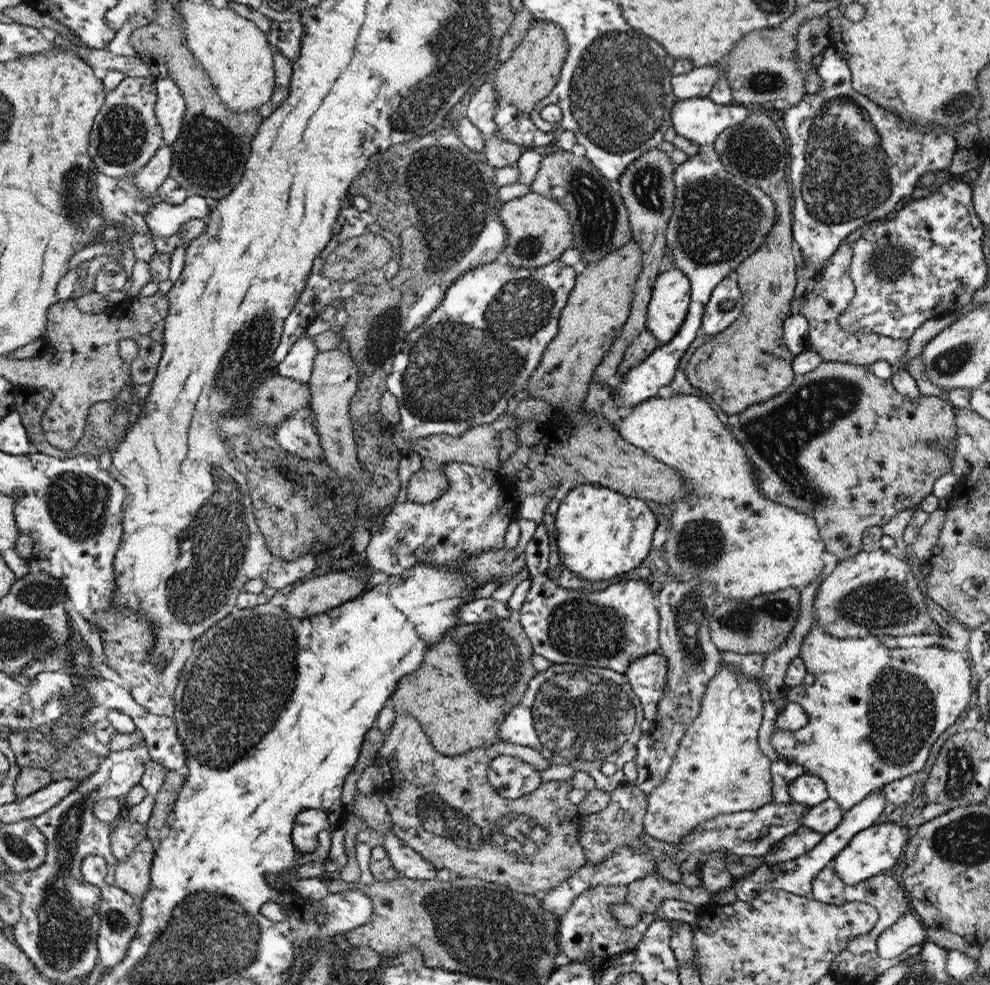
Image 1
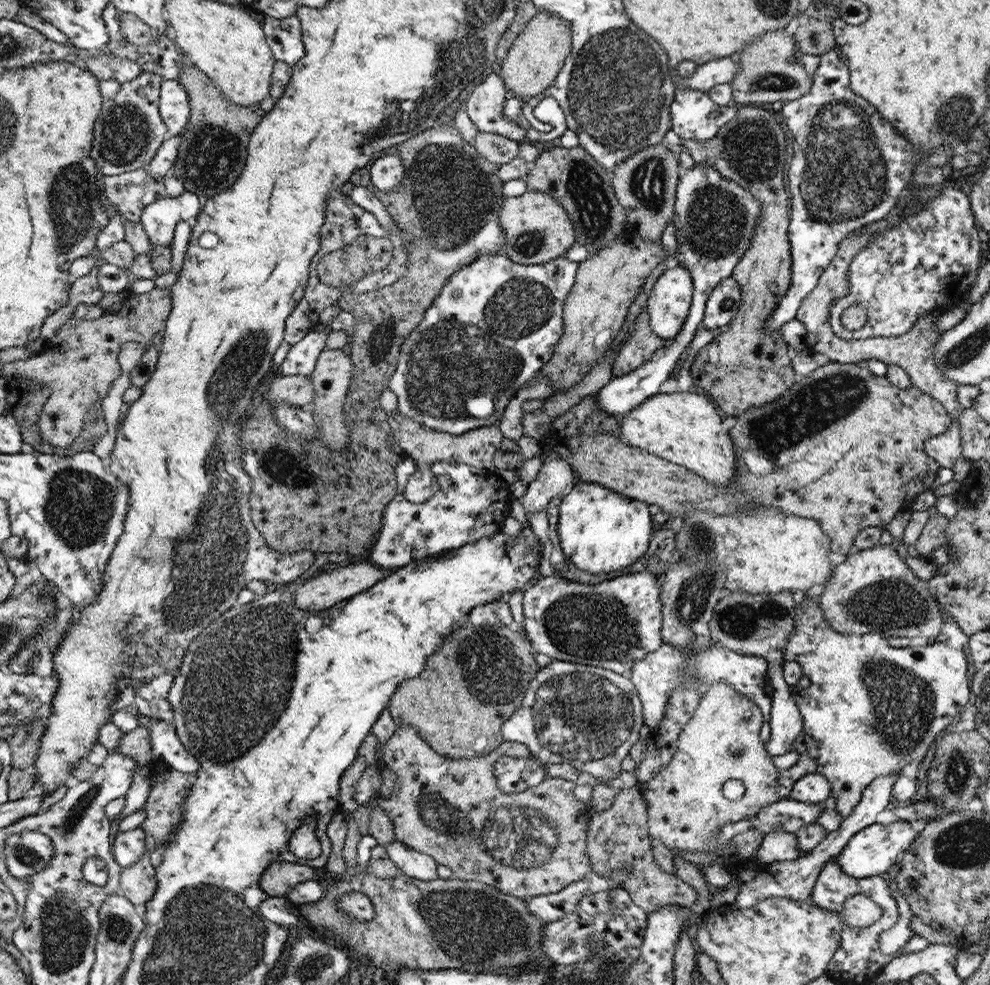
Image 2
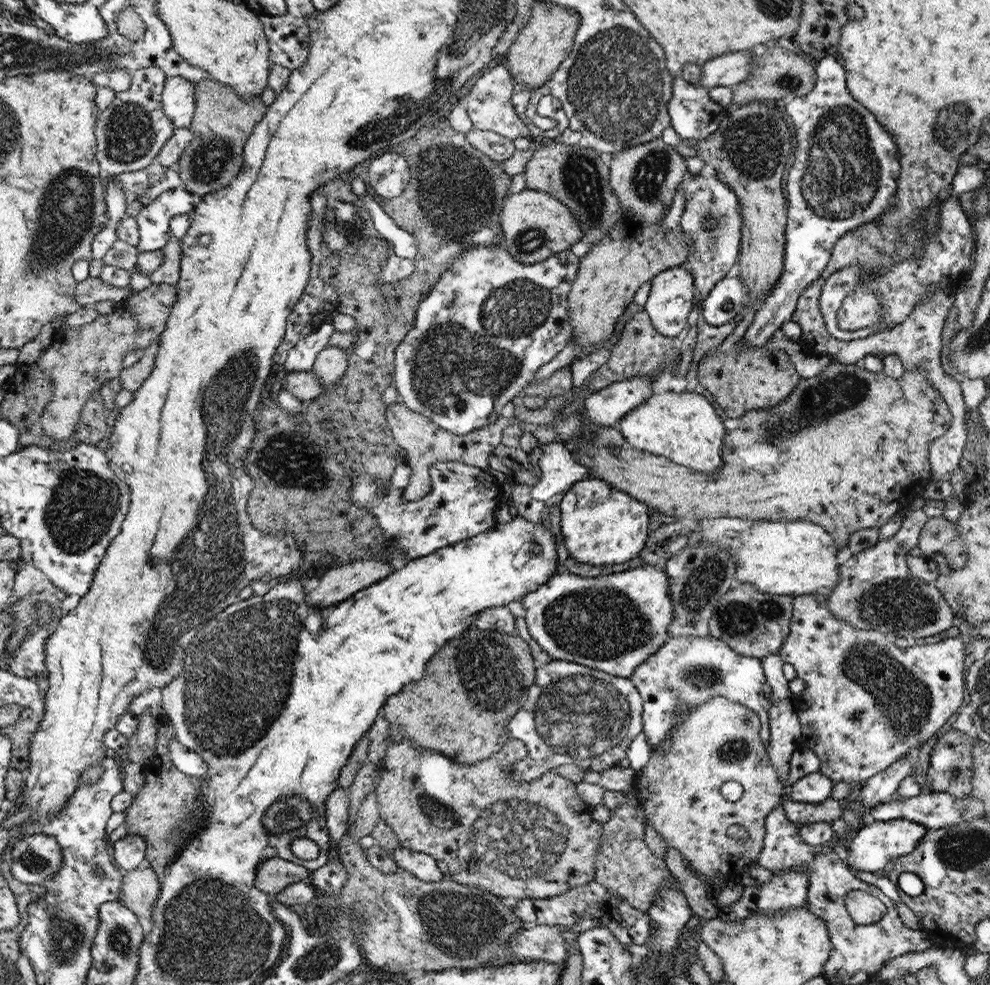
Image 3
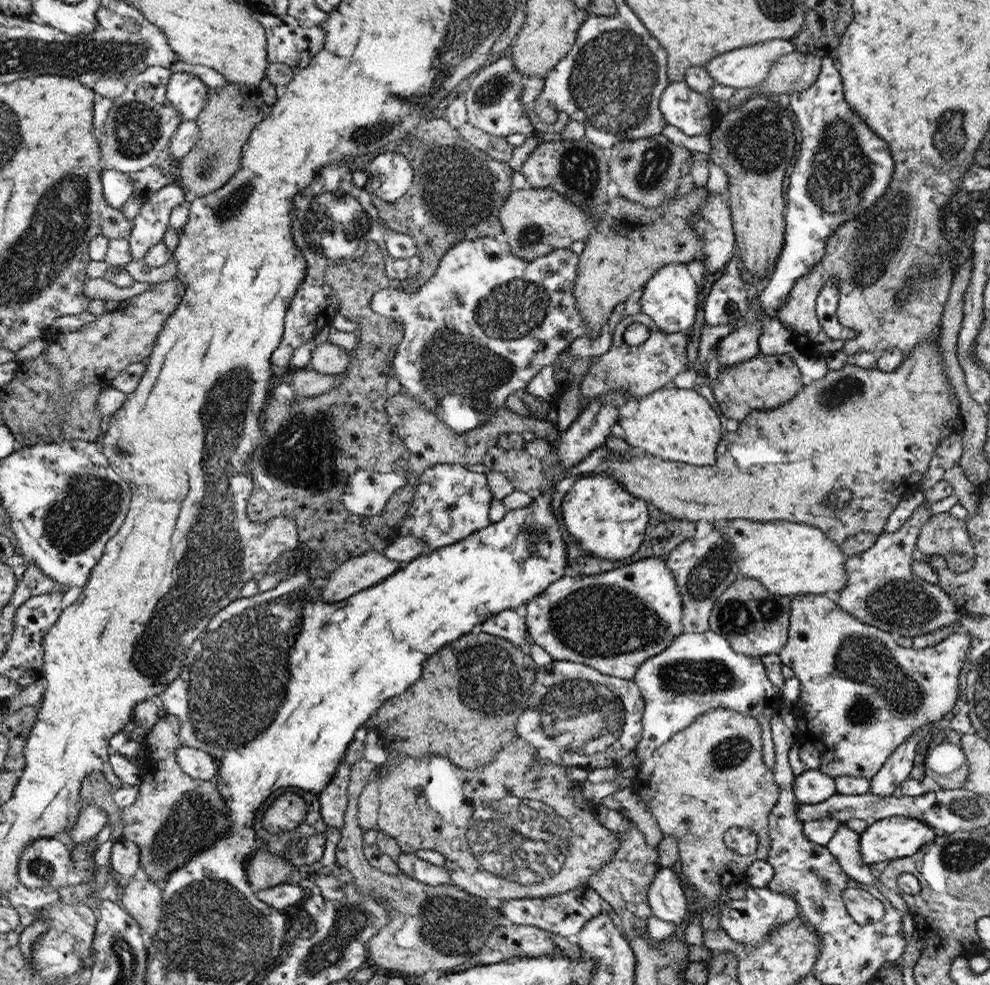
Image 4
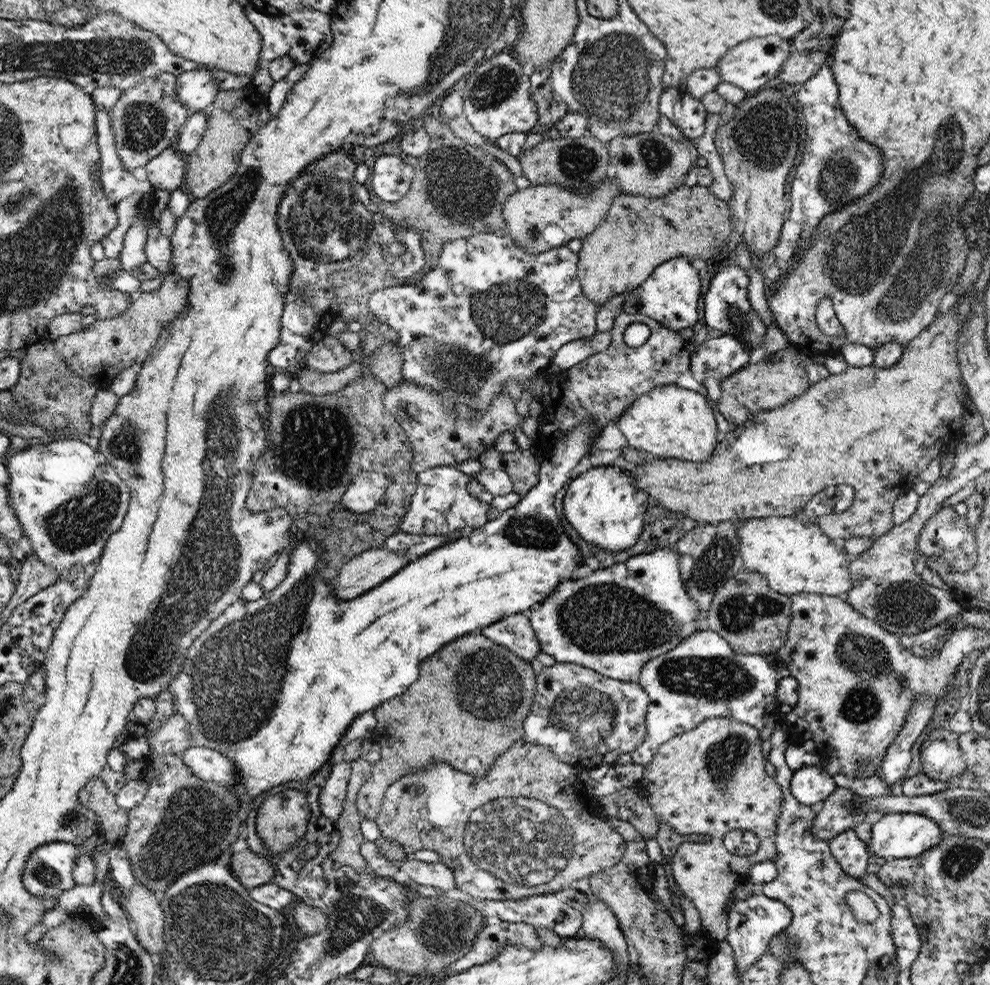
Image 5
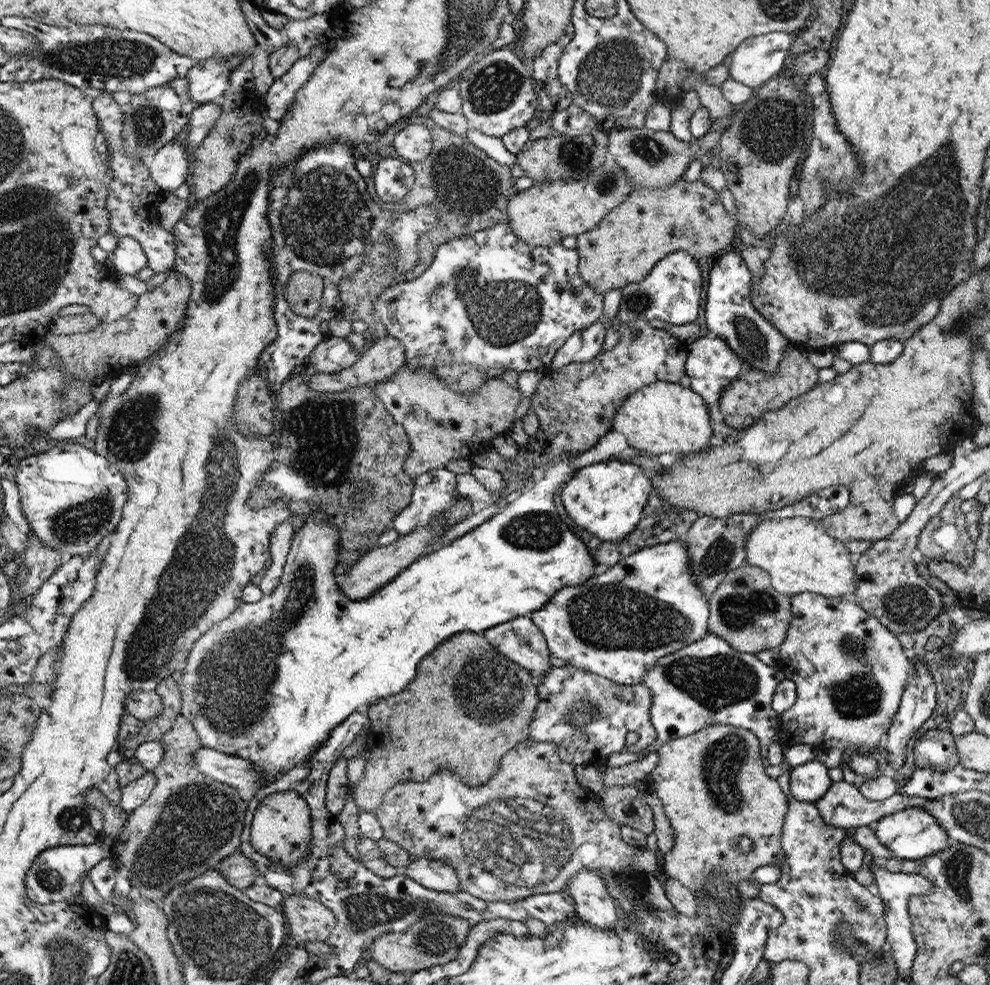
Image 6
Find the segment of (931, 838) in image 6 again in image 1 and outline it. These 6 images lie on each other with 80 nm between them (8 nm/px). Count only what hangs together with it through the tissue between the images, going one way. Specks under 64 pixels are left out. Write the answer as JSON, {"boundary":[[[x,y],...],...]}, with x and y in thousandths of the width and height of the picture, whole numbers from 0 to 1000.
{"boundary":[[[890,835],[870,843],[863,848],[855,861],[842,870],[842,885],[854,896],[866,898],[892,885],[902,884],[907,870],[912,867],[918,847],[917,840],[911,840],[902,835]]]}

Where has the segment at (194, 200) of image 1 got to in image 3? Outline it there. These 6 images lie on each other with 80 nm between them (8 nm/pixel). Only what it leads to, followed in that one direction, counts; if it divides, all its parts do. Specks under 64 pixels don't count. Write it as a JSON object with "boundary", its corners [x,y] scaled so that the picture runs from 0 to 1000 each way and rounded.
{"boundary":[[[185,191],[164,195],[158,203],[143,209],[136,219],[140,245],[136,250],[143,262],[162,254],[174,241],[171,227],[175,219],[195,214],[196,199]]]}

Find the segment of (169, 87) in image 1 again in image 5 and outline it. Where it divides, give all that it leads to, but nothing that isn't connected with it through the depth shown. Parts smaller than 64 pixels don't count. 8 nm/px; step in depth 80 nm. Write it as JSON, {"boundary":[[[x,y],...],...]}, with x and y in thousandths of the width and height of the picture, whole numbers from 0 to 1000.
{"boundary":[[[200,67],[199,70],[185,73],[179,77],[181,103],[192,112],[192,117],[210,111],[219,99],[221,90],[221,85],[215,80],[215,73],[210,68]]]}

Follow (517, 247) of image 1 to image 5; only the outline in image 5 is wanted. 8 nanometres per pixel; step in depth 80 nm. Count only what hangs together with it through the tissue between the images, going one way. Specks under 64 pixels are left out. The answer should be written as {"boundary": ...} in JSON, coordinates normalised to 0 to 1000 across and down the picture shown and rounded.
{"boundary":[[[617,172],[613,178],[610,185],[592,197],[556,188],[536,188],[523,193],[510,207],[510,236],[520,244],[523,252],[538,259],[573,250],[579,242],[589,243],[607,227],[620,202],[629,197]]]}

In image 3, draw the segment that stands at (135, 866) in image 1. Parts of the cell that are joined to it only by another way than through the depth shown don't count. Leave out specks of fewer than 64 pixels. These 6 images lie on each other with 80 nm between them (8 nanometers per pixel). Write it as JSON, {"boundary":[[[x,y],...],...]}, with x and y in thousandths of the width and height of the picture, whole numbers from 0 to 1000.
{"boundary":[[[154,879],[125,885],[121,915],[151,940],[156,939],[155,928],[161,908],[163,898]]]}

